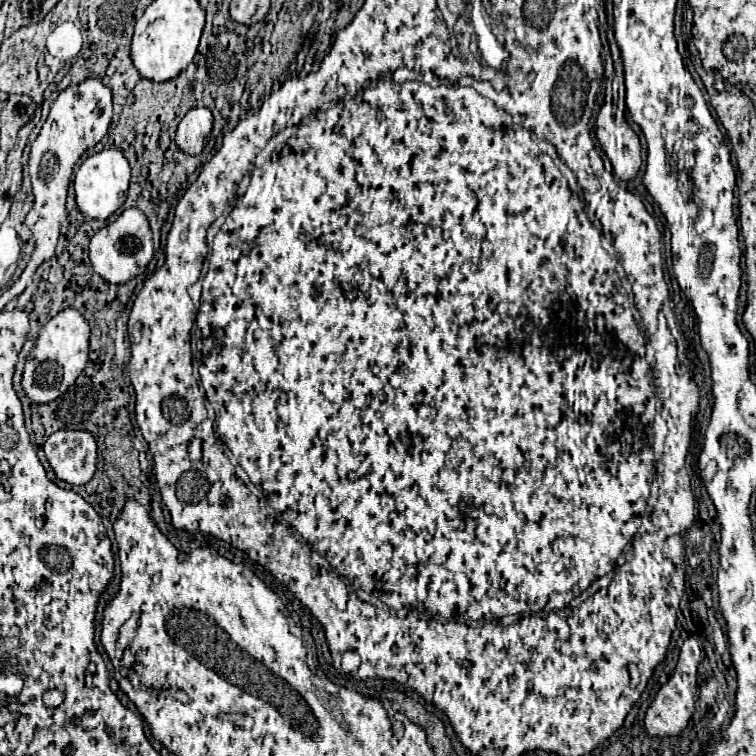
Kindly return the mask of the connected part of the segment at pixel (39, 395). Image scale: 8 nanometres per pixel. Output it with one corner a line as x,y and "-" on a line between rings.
66,308
58,312
52,320
48,320
42,326
34,350
30,350
26,358
26,368
22,378
22,388
30,400
34,400
36,404
52,402
60,394
64,394
70,384
74,384
74,380
82,374
88,362
88,338
90,338
90,324
76,308

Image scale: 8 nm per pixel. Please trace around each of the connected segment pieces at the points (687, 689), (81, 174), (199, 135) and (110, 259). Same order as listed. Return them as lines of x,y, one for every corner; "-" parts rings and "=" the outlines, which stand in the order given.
694,640
694,652
690,652
688,656
682,658
682,650
680,650
680,660
678,660
678,666
676,666
676,672
670,676
670,680
660,688
660,692
656,694
652,706
648,708
646,712
646,718
644,718
644,726
646,726
646,732
650,736
674,736
674,734
680,734
692,712
694,712
694,696
696,696
696,666
700,662
700,642
=
102,148
100,152
88,156
82,164
80,170
74,176
74,190
76,190
76,204
84,216
106,220
112,216
126,200
128,192
128,182
130,182
130,164
122,150
118,148
=
196,106
186,112
182,122
178,124
174,142
186,154
200,154
206,138
212,130
212,112
206,106
=
128,208
114,222
100,228
90,240
90,262
96,274
110,284
124,284
142,274
152,260
152,232
142,210

